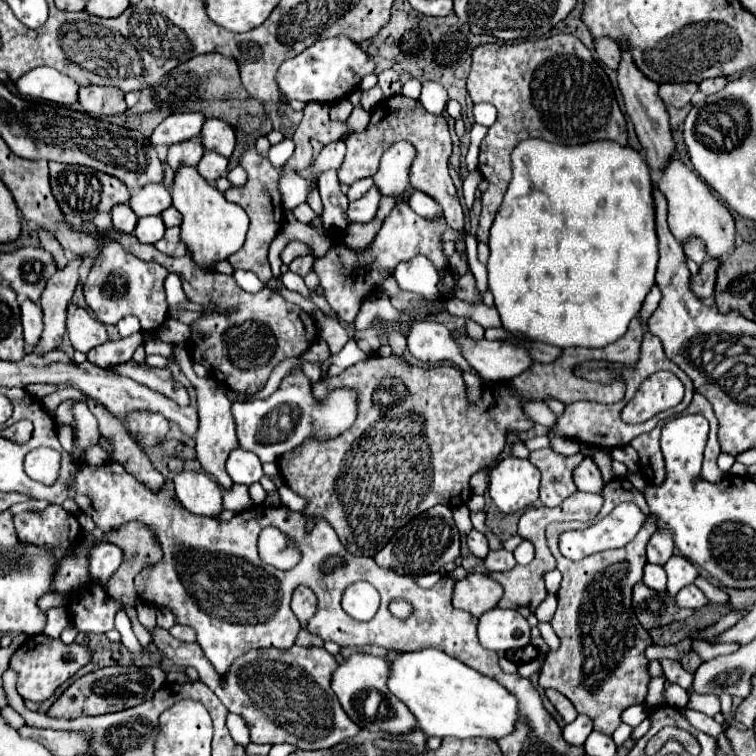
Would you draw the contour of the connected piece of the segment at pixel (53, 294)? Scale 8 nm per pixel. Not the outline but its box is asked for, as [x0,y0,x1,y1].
[27,259,83,355]

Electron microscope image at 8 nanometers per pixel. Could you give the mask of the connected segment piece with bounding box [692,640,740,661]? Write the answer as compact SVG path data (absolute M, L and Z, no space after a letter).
M695 640L692 642L692 649L699 654L702 661L708 661L719 655L733 653L737 651L739 647L740 644L738 643L724 643L724 644L710 645L710 643L704 640Z

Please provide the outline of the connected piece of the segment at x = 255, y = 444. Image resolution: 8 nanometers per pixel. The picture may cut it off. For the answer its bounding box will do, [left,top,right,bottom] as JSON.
[233,369,357,463]

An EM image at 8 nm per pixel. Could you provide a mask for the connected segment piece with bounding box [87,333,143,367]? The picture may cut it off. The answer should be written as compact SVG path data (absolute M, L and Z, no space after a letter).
M133 333L125 339L119 341L107 341L87 353L87 359L95 363L97 367L109 367L109 365L119 365L127 363L133 359L135 349L143 343L143 333Z

